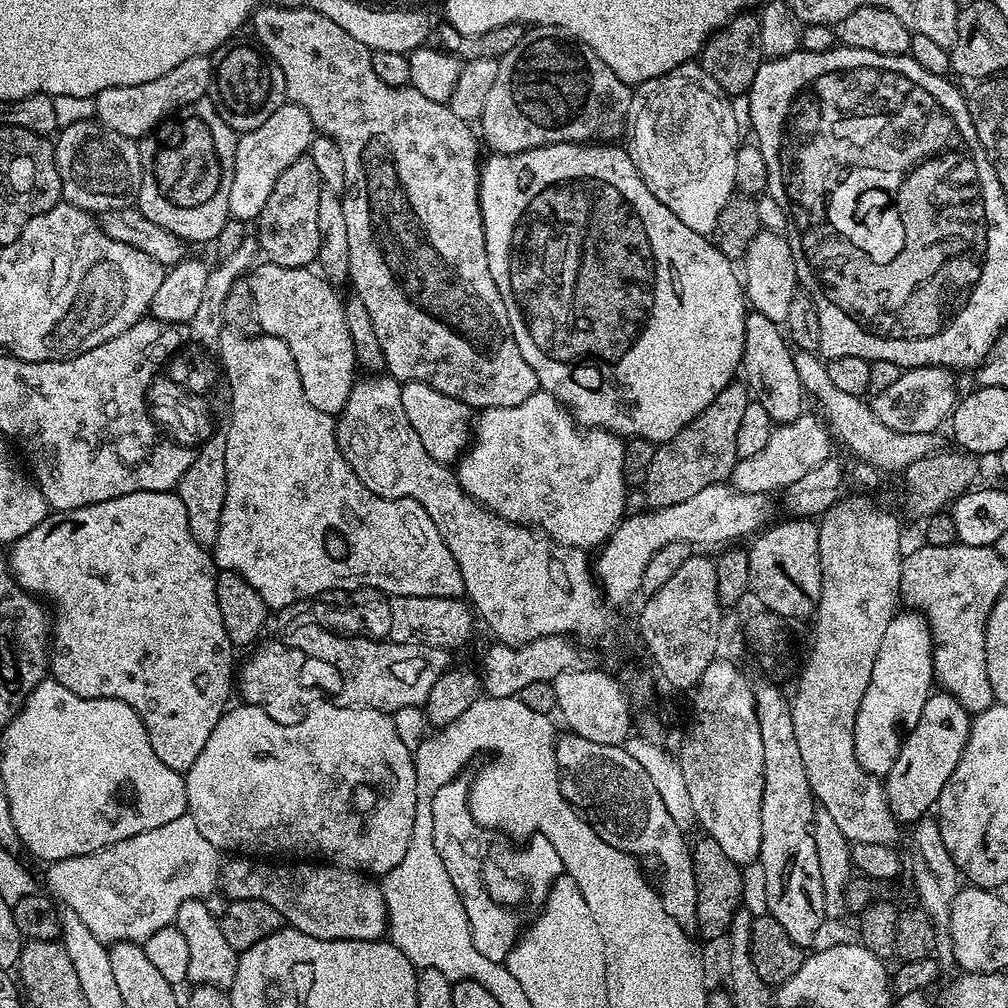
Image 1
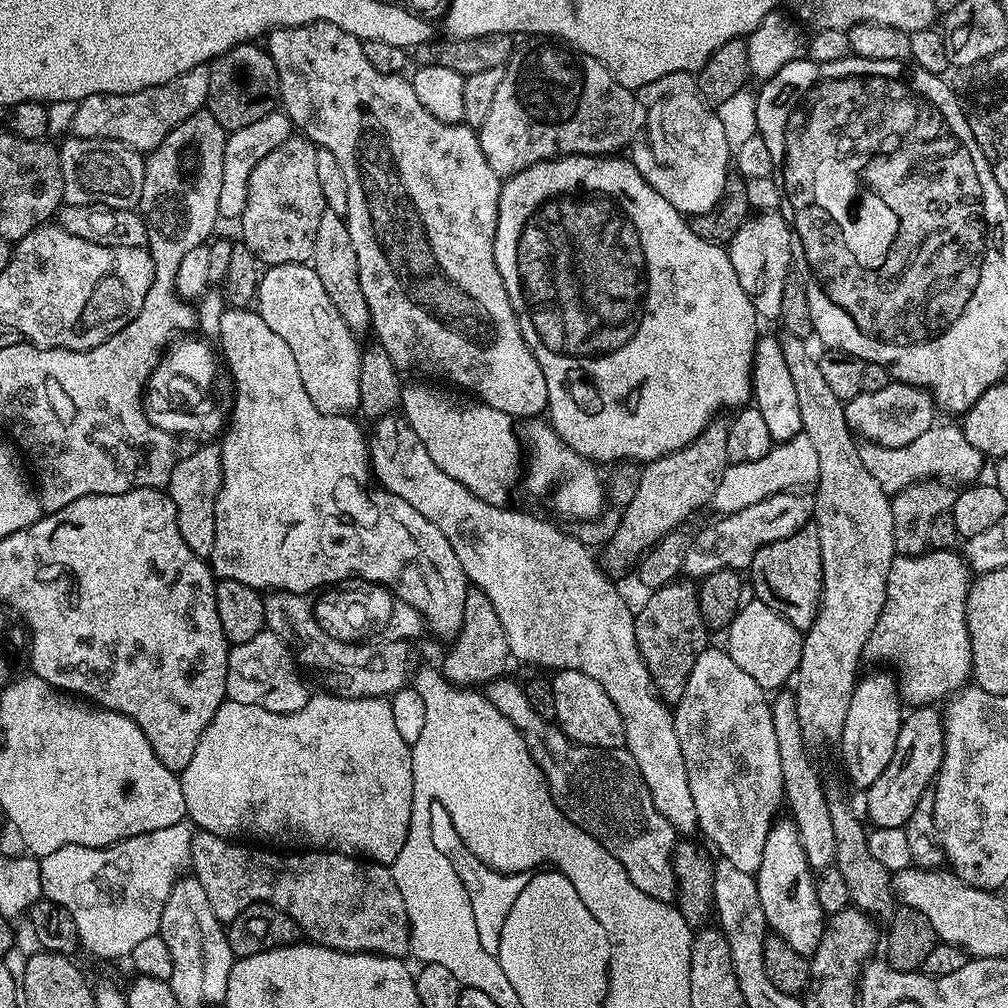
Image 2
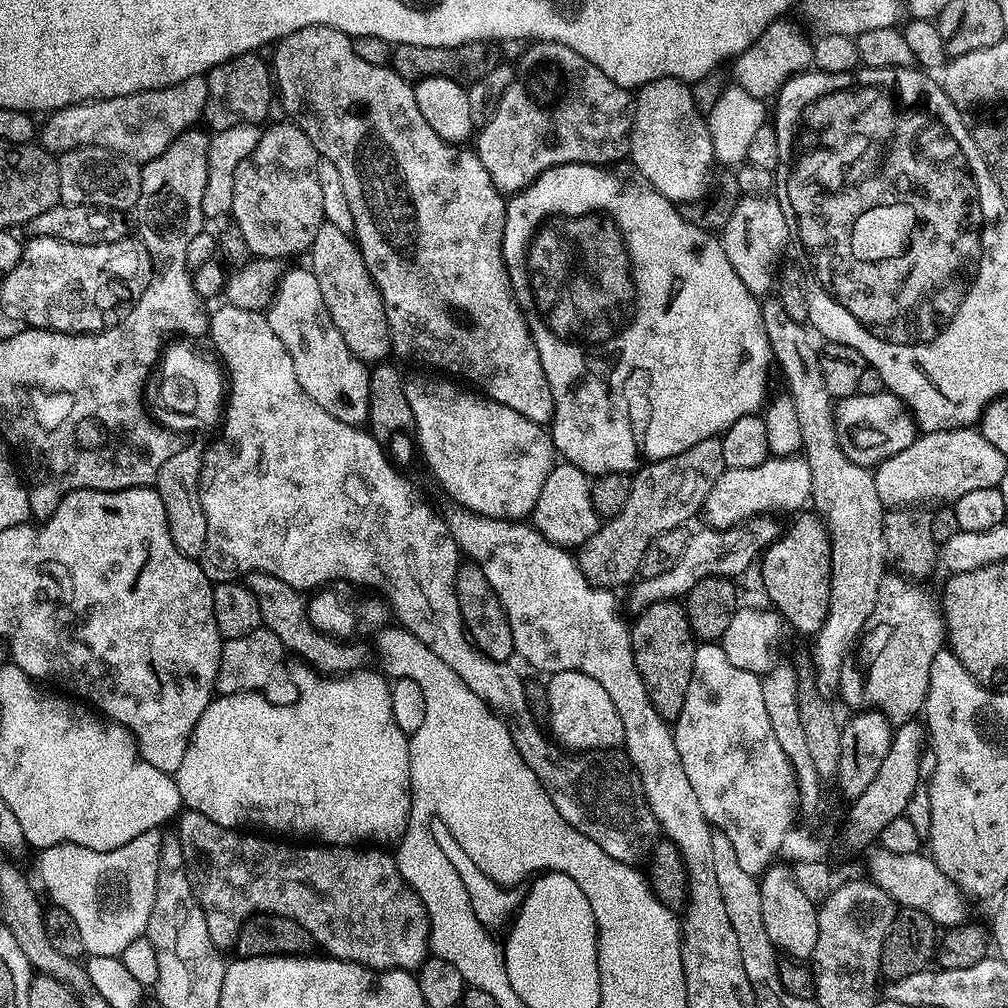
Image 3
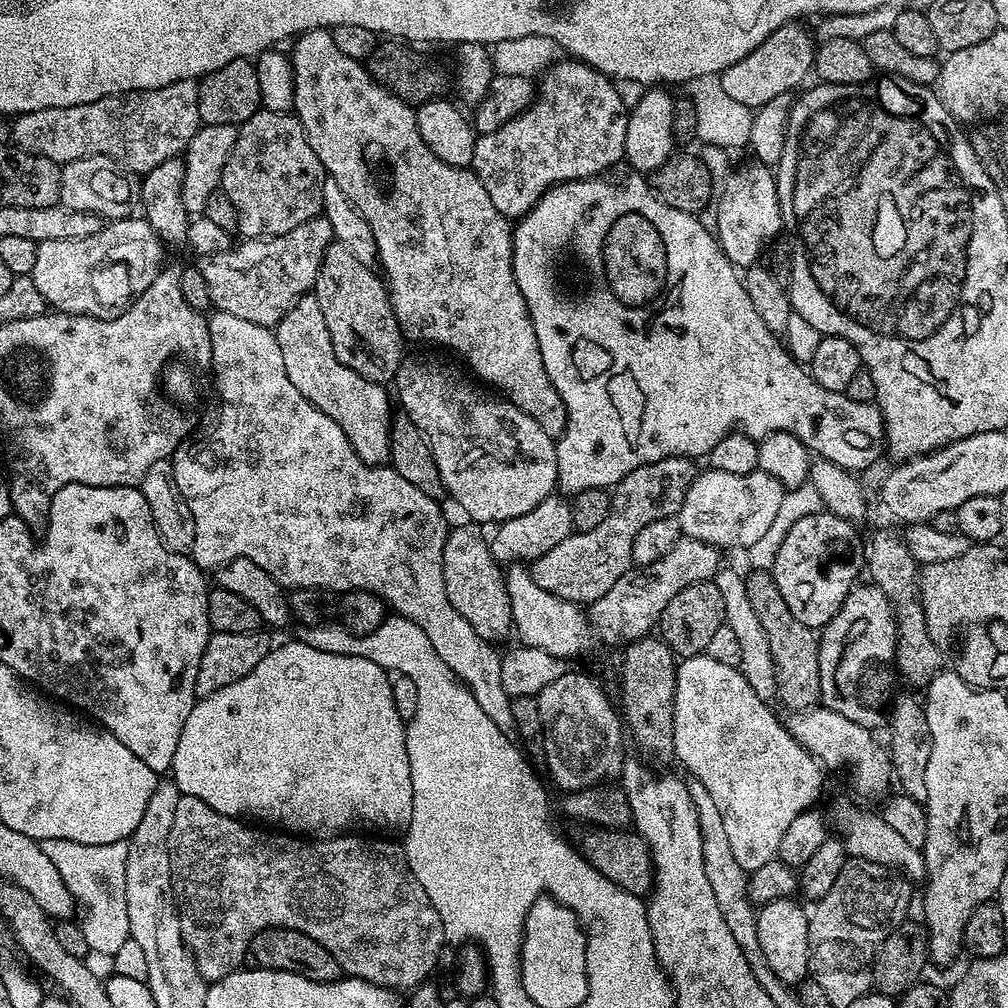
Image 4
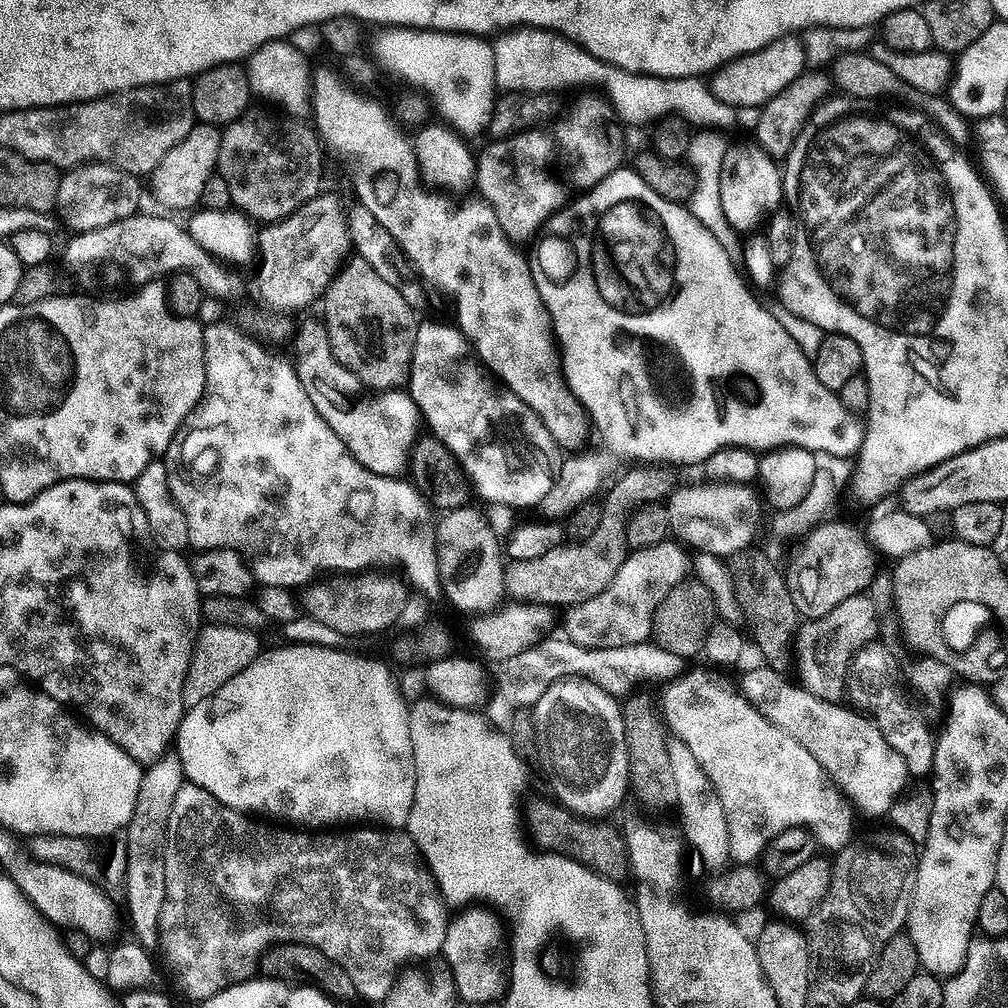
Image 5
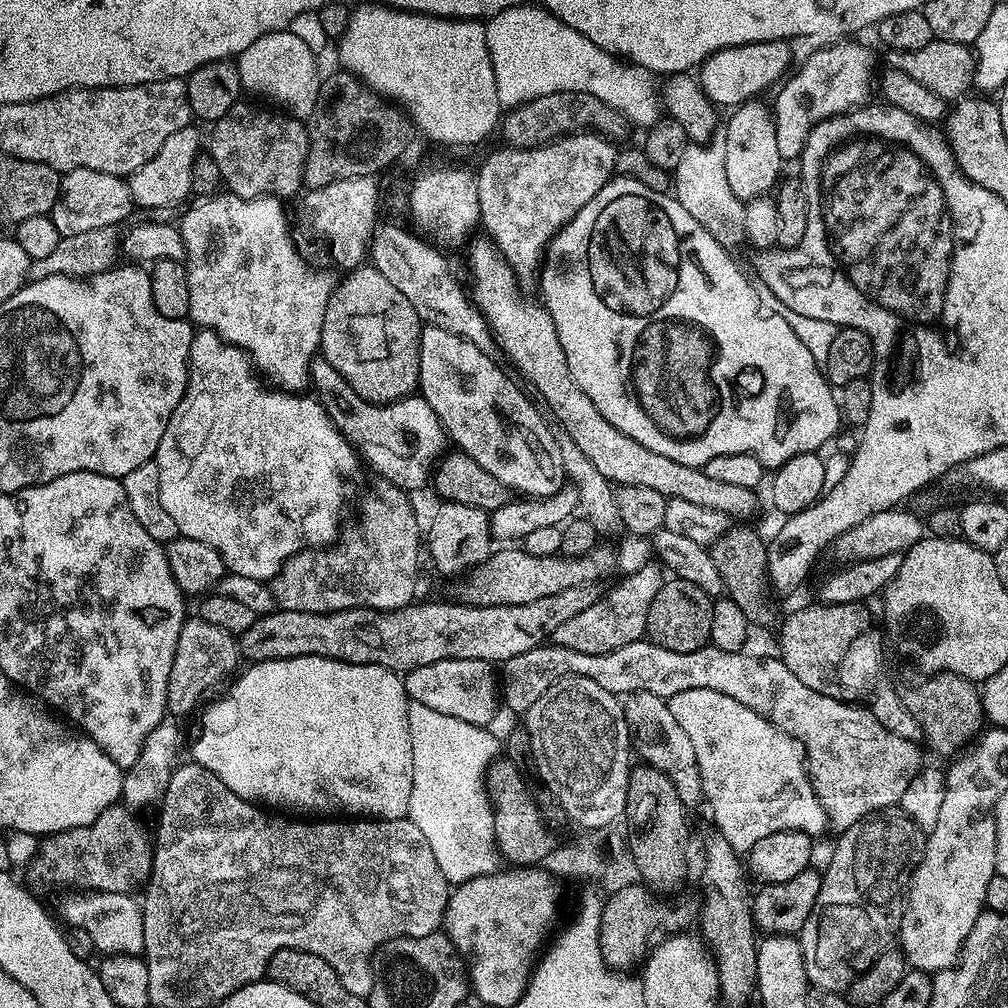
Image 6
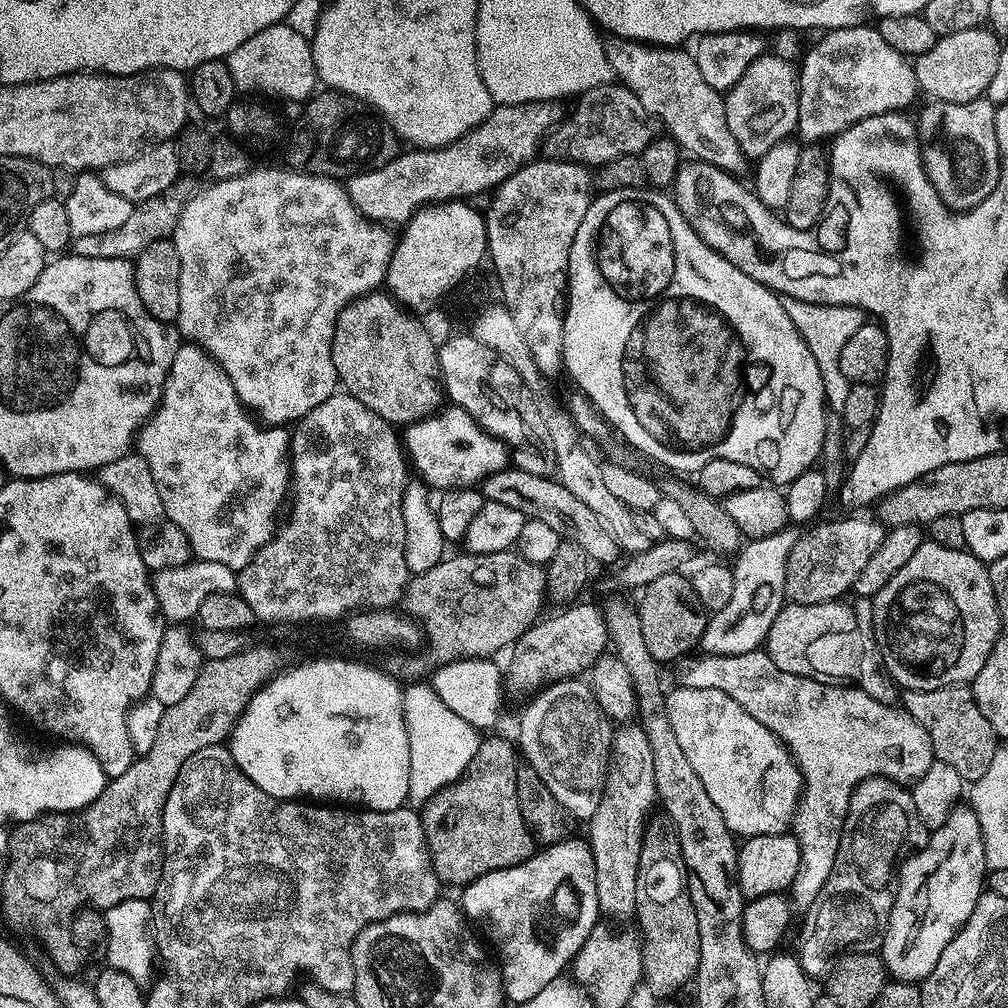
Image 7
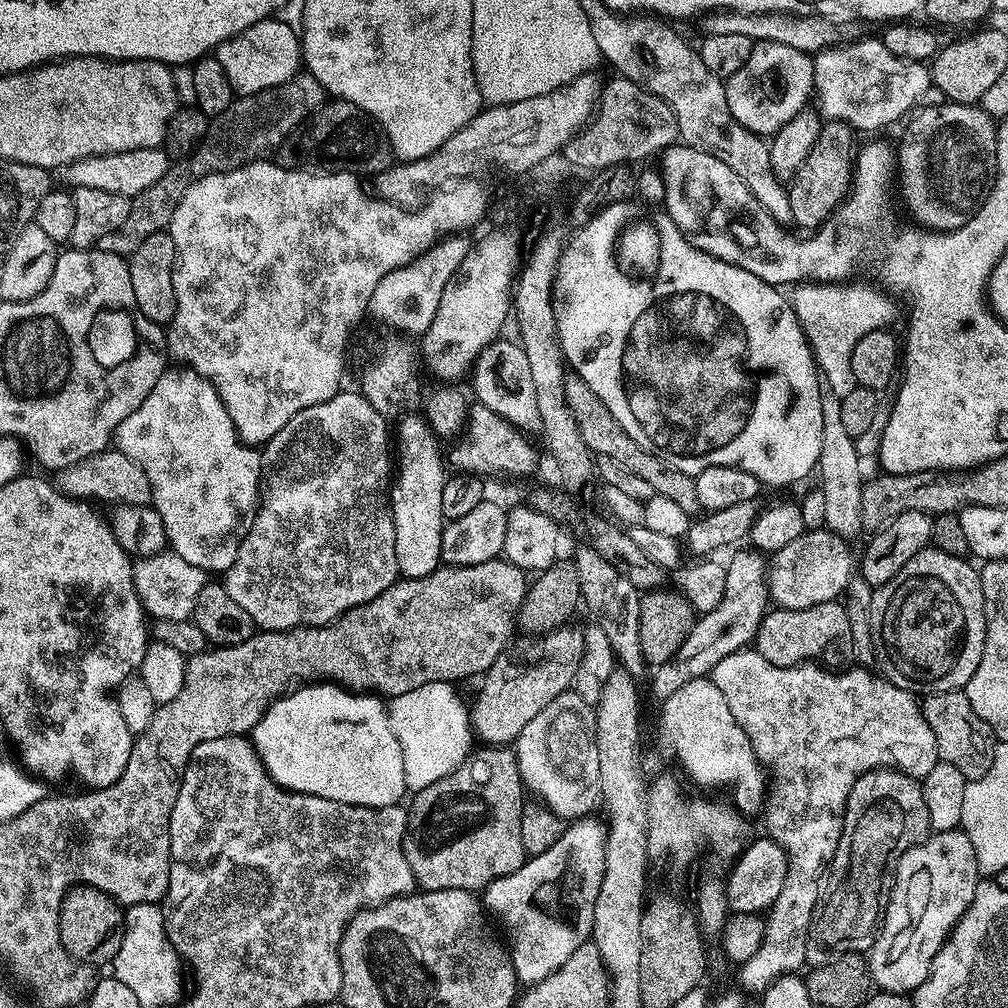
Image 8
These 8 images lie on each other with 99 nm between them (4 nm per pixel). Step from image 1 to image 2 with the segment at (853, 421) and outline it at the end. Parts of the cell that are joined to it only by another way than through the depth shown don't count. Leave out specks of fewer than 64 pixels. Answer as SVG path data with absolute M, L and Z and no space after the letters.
M937 423L926 434L906 442L906 446L891 448L881 444L860 444L862 466L870 470L878 486L889 494L900 492L906 486L917 484L919 480L942 480L956 486L968 486L981 479L980 471L986 464L986 458L970 442L966 442L963 427L952 424Z

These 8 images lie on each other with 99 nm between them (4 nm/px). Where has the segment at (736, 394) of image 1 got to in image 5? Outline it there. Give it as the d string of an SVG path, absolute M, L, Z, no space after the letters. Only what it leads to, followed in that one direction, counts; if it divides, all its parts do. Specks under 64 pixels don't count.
M638 466L625 476L620 476L612 484L608 497L602 500L600 525L590 538L583 542L565 542L559 544L539 558L511 561L504 569L504 591L513 601L525 604L547 604L571 606L581 604L594 594L602 594L611 584L618 566L629 554L626 524L630 513L643 502L656 502L667 498L674 491L674 483L667 476L667 471L656 466Z

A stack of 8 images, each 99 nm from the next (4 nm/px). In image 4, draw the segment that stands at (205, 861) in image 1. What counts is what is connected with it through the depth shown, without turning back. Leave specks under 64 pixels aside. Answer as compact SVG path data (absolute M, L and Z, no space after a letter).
M45 840L42 847L46 858L58 866L58 874L62 874L62 880L75 898L77 905L84 908L82 923L89 953L97 952L100 956L112 958L118 948L129 937L130 918L126 904L126 864L128 858L128 845L123 840L110 842L109 844L83 844L82 842L70 842L69 840Z

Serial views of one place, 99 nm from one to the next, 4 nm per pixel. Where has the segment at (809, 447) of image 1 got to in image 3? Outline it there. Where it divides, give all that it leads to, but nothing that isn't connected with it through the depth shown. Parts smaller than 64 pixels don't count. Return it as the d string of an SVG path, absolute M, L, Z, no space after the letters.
M799 455L770 458L762 462L762 466L750 466L750 470L725 468L706 498L702 516L708 519L705 521L713 528L735 528L756 516L799 513L803 509L800 507L809 503L811 494L810 466L803 458Z

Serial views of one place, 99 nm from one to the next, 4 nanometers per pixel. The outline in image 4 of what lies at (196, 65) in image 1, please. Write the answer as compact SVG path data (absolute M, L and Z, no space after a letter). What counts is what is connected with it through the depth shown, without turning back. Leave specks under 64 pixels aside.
M183 80L154 90L119 92L117 96L103 96L98 98L98 102L86 102L82 106L21 112L11 121L10 140L15 147L30 154L38 154L42 158L50 158L61 166L78 158L105 156L118 162L129 172L143 174L154 170L154 166L162 162L179 157L187 149L197 130L202 127L198 114L199 89L197 81Z

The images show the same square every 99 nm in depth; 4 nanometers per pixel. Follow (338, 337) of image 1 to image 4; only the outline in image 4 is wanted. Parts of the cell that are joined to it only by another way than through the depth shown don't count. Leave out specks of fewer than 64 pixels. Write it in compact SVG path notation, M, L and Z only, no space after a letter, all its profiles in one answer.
M315 295L301 296L297 304L280 319L274 331L278 346L282 349L286 374L290 382L298 386L302 398L306 398L315 408L322 410L322 414L338 422L350 446L354 446L356 453L365 462L373 466L383 465L389 459L394 417L389 389L383 384L375 384L362 378L362 374L338 362L334 346L330 342L330 330L326 330L326 318L322 318L322 310Z

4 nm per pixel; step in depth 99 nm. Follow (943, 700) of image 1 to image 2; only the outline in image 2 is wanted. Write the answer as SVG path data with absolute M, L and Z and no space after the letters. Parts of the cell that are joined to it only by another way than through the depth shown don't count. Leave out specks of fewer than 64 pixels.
M936 706L912 708L905 715L902 726L898 730L898 746L894 750L894 758L890 758L886 770L882 770L882 775L863 793L864 804L868 807L868 816L873 820L871 823L878 828L904 828L919 799L929 795L935 778L940 773L943 757L944 717L941 709Z

